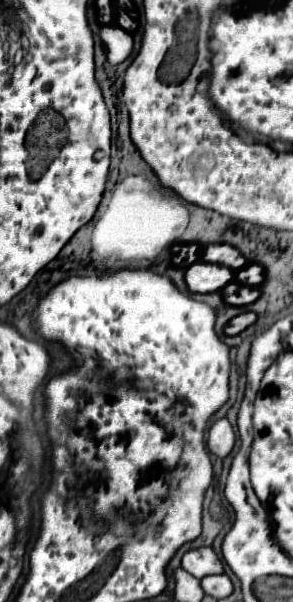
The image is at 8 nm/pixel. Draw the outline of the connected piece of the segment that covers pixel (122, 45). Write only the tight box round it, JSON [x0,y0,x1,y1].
[100,26,134,66]

